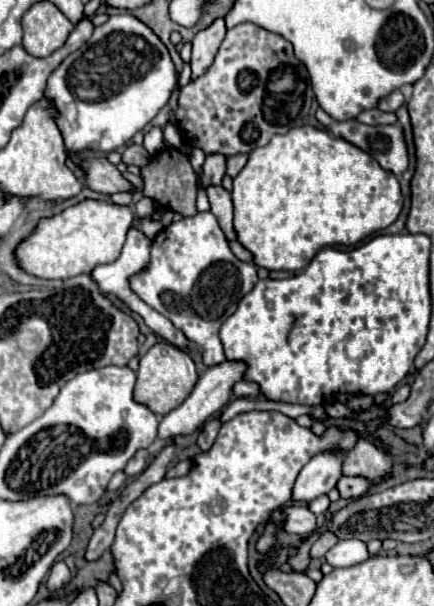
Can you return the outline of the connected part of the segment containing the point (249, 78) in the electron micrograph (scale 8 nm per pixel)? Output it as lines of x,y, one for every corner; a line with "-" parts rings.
245,22
231,30
215,56
213,66
199,78
191,80
179,92
175,124
181,130
181,136
189,140
191,146
203,148
207,154
223,152
225,156
233,154
249,154
251,150
267,144
273,134
285,134
295,126
303,124
303,118
309,114
313,102
313,90
309,82
307,68
301,60
295,58
293,46
279,34
273,34
257,24

